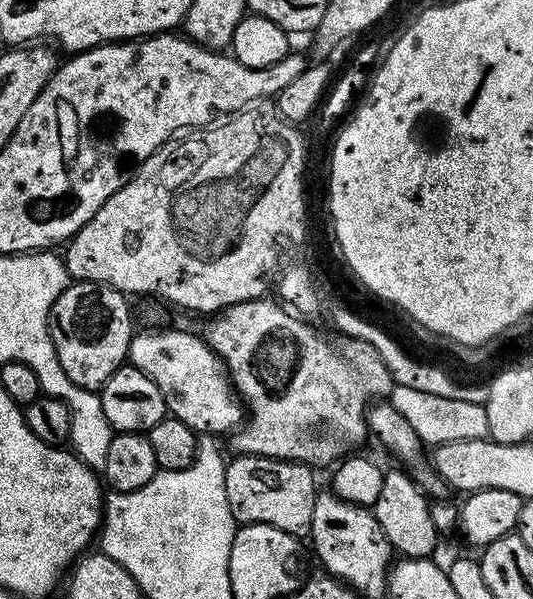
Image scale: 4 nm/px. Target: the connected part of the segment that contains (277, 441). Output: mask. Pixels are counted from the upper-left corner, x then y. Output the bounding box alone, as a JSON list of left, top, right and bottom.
[204,298,395,466]

